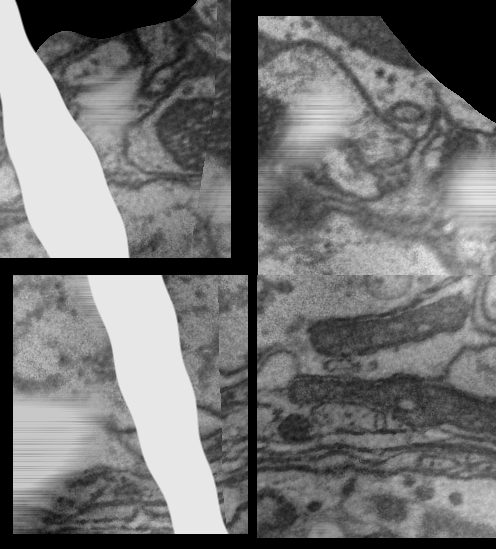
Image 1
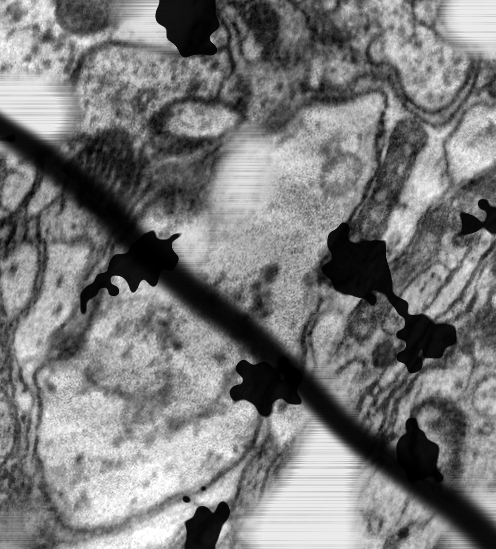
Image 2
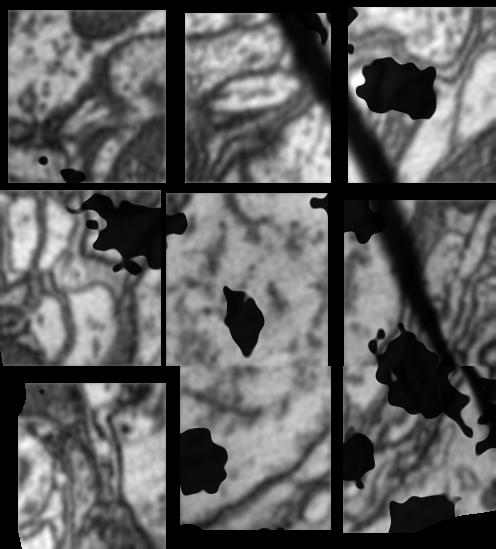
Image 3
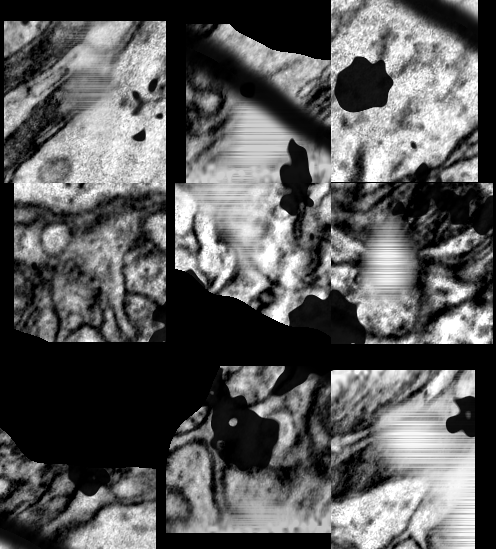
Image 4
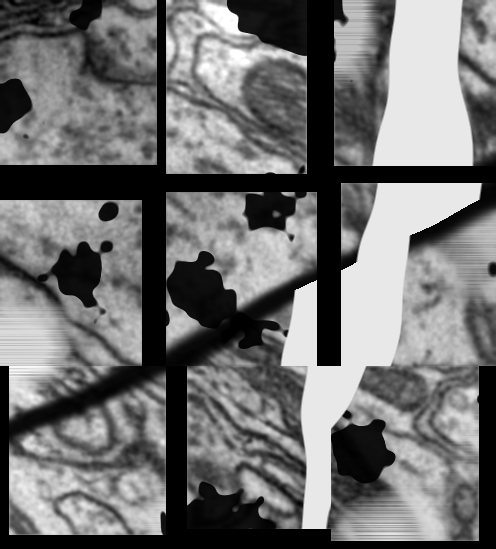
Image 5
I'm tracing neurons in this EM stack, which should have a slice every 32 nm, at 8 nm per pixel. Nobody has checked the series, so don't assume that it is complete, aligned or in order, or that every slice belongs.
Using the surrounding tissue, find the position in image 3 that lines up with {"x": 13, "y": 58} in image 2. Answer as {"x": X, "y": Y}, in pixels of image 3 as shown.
{"x": 37, "y": 74}

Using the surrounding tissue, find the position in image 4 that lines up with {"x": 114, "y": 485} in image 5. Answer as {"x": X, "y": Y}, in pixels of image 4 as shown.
{"x": 286, "y": 412}

